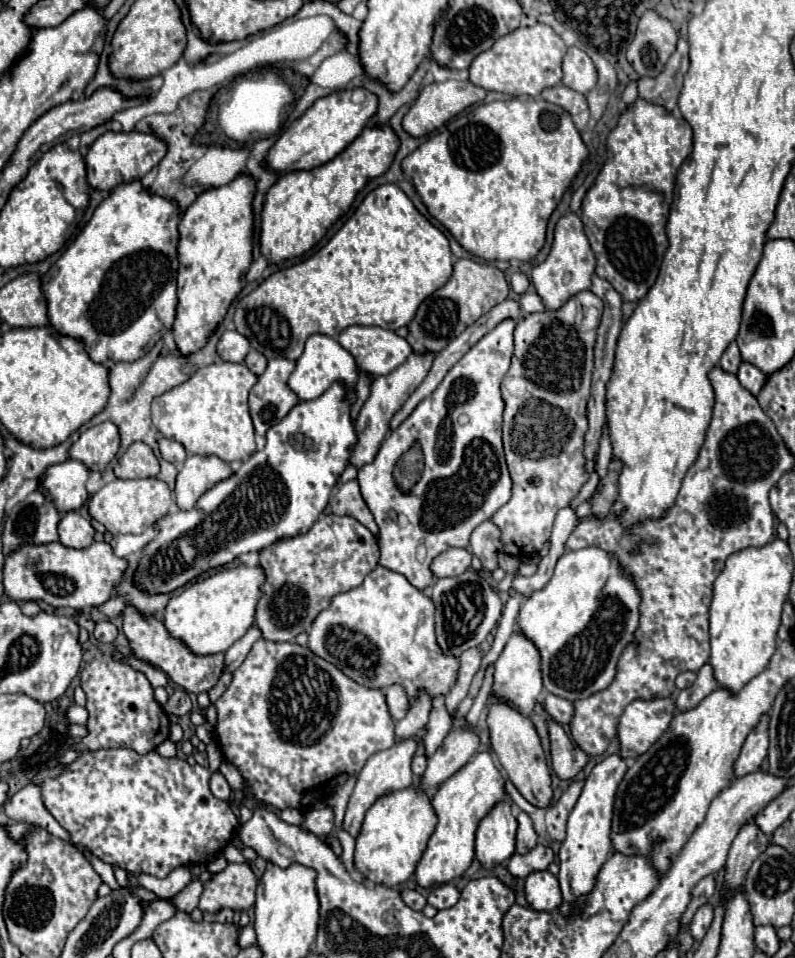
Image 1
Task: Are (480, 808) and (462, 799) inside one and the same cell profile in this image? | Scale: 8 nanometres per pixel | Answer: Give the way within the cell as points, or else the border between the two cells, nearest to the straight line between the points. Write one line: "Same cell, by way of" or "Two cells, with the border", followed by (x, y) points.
Same cell, by way of (477, 804), (467, 811)

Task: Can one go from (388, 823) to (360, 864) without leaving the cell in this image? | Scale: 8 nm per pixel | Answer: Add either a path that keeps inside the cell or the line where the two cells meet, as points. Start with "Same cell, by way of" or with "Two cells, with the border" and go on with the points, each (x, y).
Same cell, by way of (372, 845), (367, 851)

